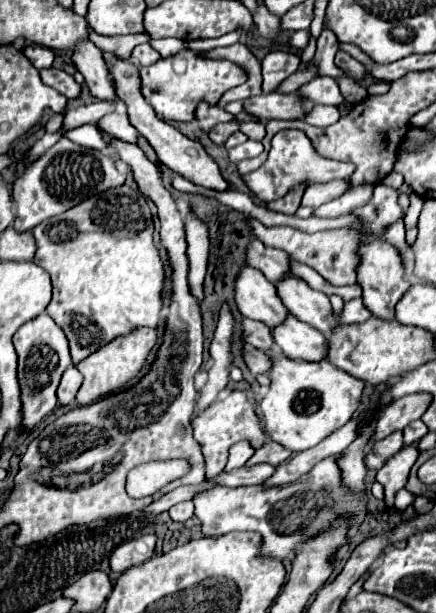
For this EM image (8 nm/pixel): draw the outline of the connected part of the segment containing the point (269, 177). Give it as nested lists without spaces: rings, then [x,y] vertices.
[[[284,130],[272,138],[272,150],[268,154],[268,160],[254,174],[246,174],[244,182],[256,194],[258,200],[268,202],[268,200],[282,198],[298,182],[304,182],[304,180],[328,182],[334,178],[350,178],[354,174],[354,170],[356,170],[356,166],[352,162],[336,162],[336,160],[320,158],[316,154],[316,150],[312,148],[310,140],[300,130]]]

